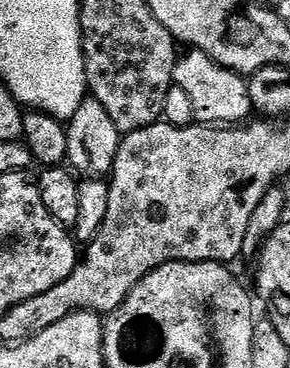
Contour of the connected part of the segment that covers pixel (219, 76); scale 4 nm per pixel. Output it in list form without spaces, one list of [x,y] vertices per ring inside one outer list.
[[[189,50],[178,59],[173,83],[190,96],[196,123],[206,126],[240,126],[254,115],[246,77],[219,66],[215,58],[202,52]]]

